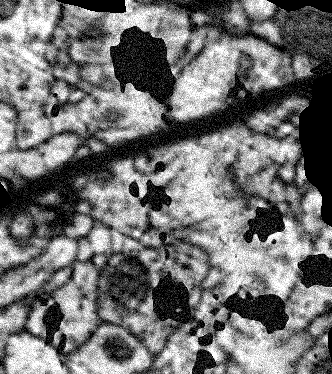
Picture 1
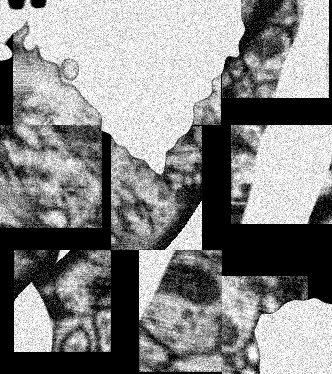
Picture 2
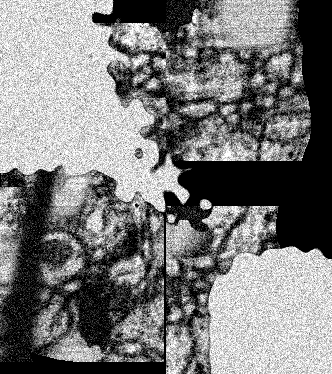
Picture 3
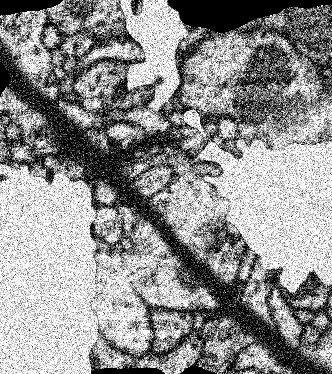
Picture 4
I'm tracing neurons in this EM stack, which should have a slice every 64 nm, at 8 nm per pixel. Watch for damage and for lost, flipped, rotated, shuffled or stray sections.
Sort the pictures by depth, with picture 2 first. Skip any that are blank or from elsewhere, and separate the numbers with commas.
2, 3, 4, 1

